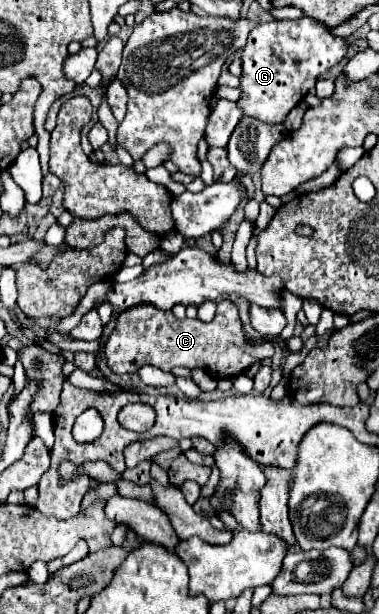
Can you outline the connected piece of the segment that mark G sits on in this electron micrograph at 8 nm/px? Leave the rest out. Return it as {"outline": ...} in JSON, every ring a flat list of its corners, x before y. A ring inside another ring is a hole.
{"outline":[[308,16,298,20,272,20,256,26,242,50,242,98,238,106,246,116,260,118,268,124,282,124,288,112,314,88,316,78,336,66,346,50,348,44,344,38,334,38,322,22]]}

